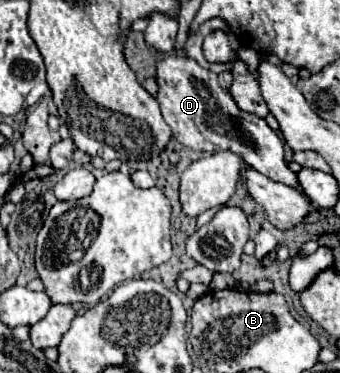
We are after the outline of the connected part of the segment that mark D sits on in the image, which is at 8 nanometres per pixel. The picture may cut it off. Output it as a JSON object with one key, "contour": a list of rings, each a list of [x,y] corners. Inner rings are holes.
{"contour":[[[171,54],[159,60],[157,82],[159,82],[157,102],[161,104],[161,114],[165,122],[169,120],[167,124],[173,132],[173,138],[179,140],[183,146],[199,152],[213,152],[215,146],[213,138],[225,138],[225,150],[239,154],[247,166],[255,168],[257,172],[265,174],[275,182],[283,182],[291,188],[299,188],[297,174],[289,170],[283,158],[283,140],[269,128],[269,124],[263,118],[243,112],[231,98],[229,90],[223,90],[219,86],[215,72],[201,68],[195,60],[187,56]]]}

